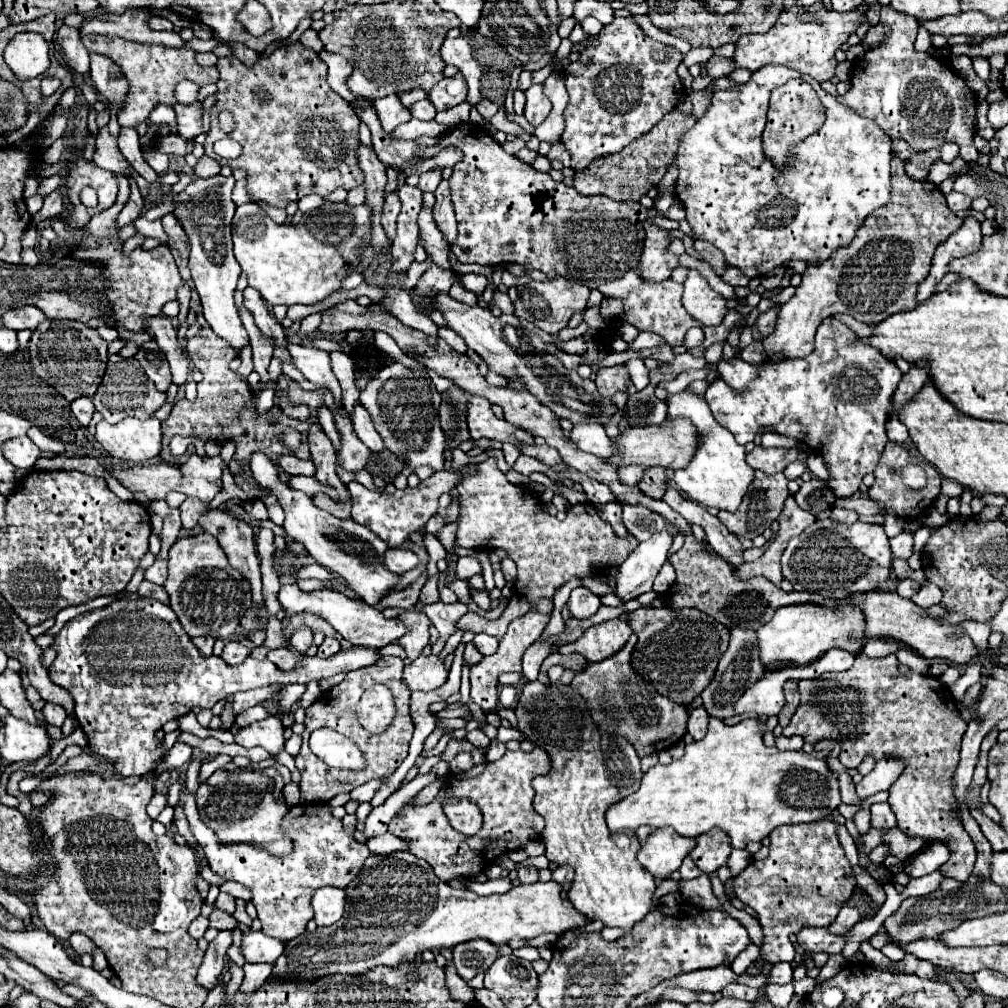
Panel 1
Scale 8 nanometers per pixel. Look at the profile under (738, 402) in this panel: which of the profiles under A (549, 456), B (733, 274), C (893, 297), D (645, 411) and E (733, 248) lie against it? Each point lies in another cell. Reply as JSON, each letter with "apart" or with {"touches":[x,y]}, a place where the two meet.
{"A":"apart","B":"apart","C":{"touches":[810,353]},"D":"apart","E":"apart"}

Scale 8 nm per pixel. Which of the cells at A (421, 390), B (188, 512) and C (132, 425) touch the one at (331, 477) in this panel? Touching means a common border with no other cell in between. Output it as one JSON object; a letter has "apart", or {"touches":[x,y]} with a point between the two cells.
{"A":"apart","B":"apart","C":"apart"}

